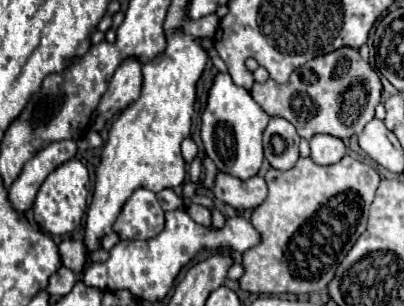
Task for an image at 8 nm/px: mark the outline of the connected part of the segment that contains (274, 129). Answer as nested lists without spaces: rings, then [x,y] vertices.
[[[272,116],[264,130],[264,158],[272,168],[290,170],[300,158],[298,142],[300,136],[296,128],[286,118]]]

